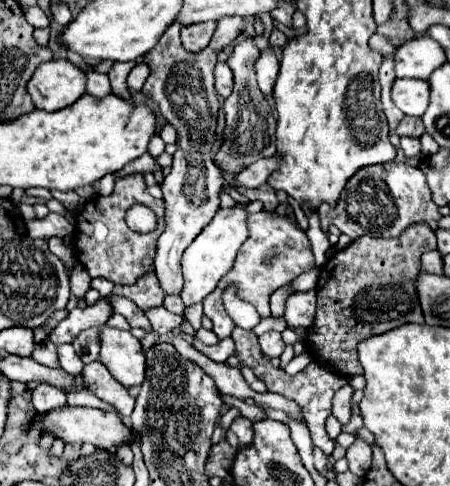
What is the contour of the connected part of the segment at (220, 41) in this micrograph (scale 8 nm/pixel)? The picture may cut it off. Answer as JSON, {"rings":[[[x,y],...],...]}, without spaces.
{"rings":[[[224,17],[218,21],[216,37],[212,39],[212,45],[200,53],[188,53],[180,43],[180,27],[172,23],[156,47],[144,55],[144,63],[150,67],[150,75],[142,87],[142,93],[150,97],[162,117],[176,129],[176,153],[170,175],[166,175],[162,183],[164,193],[164,205],[166,205],[166,227],[164,233],[158,239],[158,249],[154,257],[154,269],[160,281],[160,287],[168,295],[178,295],[184,287],[182,279],[182,253],[186,247],[196,239],[196,235],[208,225],[208,219],[214,217],[214,213],[220,207],[218,193],[224,185],[224,179],[220,175],[220,169],[212,163],[214,157],[214,143],[216,143],[216,123],[218,123],[218,109],[220,101],[214,89],[214,65],[216,65],[216,53],[224,49],[226,45],[232,45],[232,41],[240,35],[244,29],[244,21],[240,17]]]}

